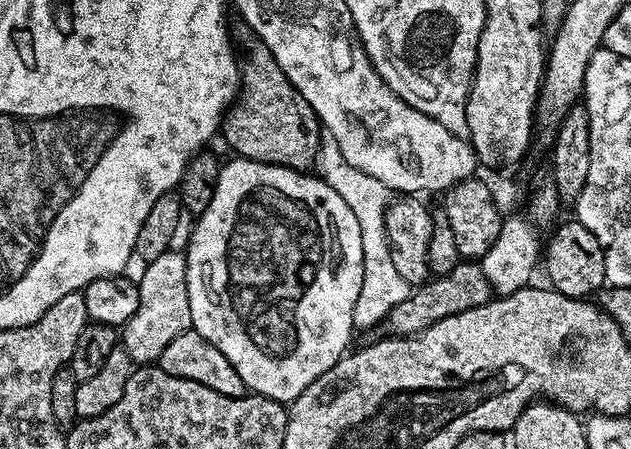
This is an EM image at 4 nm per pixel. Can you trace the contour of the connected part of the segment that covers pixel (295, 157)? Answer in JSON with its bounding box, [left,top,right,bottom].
[223,36,323,172]

